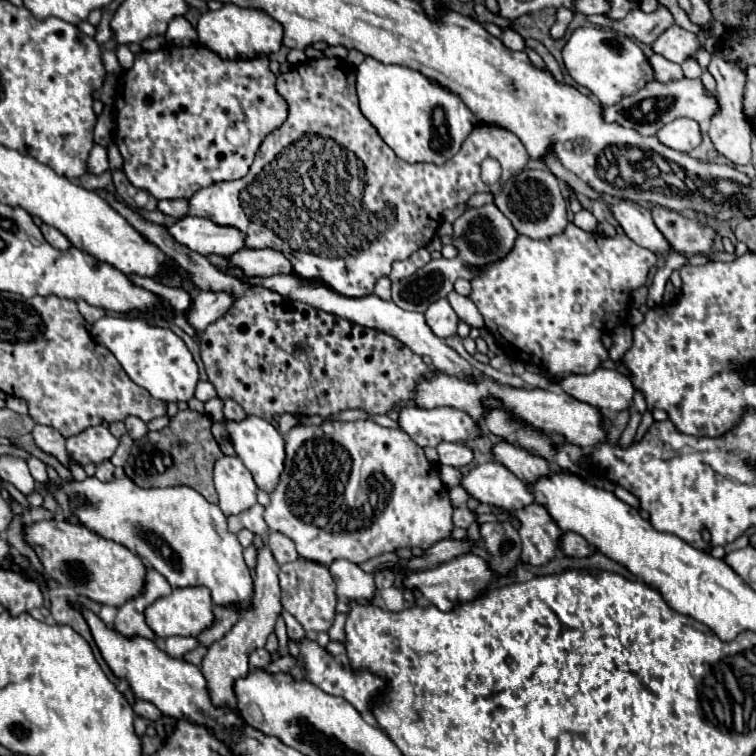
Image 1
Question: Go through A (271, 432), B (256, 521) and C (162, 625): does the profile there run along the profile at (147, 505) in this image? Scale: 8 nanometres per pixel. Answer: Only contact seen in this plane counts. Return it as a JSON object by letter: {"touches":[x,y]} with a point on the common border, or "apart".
{"A":"apart","B":{"touches":[227,527]},"C":{"touches":[199,586]}}

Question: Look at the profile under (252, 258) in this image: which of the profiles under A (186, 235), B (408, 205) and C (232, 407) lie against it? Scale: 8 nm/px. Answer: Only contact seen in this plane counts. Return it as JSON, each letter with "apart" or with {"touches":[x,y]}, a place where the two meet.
{"A":{"touches":[235,251]},"B":{"touches":[277,252]},"C":"apart"}

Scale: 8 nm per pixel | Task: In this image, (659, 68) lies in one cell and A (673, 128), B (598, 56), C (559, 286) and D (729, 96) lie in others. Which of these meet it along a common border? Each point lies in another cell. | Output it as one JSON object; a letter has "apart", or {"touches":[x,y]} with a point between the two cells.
{"A":"apart","B":{"touches":[651,66]},"C":"apart","D":"apart"}

